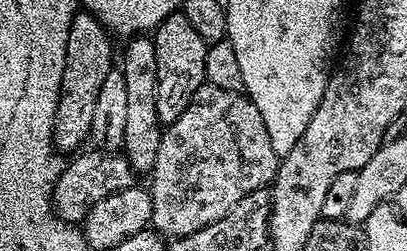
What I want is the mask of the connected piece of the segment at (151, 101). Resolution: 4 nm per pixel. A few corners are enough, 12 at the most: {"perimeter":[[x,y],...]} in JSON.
{"perimeter":[[148,34],[130,38],[123,154],[148,176],[159,153],[159,69]]}

